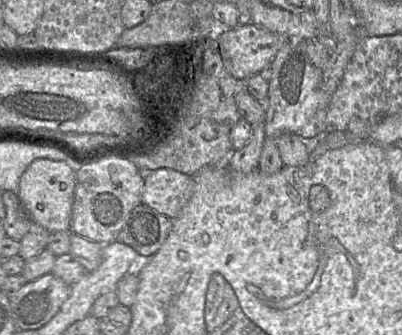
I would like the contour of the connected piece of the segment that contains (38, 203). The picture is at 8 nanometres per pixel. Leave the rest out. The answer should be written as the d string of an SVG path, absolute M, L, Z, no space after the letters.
M50 159L34 160L22 174L18 195L33 223L50 233L70 230L75 191L75 165Z

